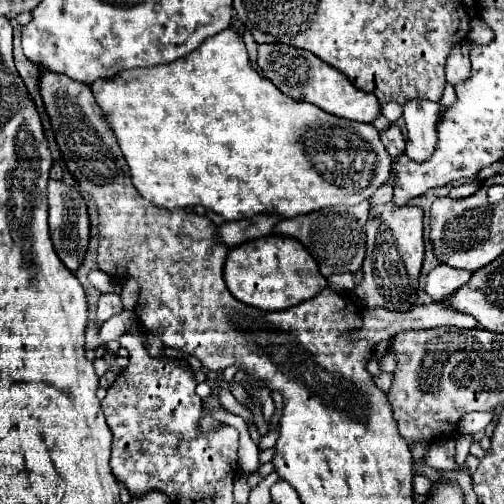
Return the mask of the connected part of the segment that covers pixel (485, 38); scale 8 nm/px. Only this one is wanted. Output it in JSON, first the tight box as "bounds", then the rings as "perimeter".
{"bounds":[469,17,493,43],"perimeter":[[[469,17],[469,41],[475,41],[475,43],[489,43],[489,39],[493,37],[491,29],[477,17]]]}

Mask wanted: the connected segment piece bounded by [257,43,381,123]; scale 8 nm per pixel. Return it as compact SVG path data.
M271 43L271 45L259 45L257 47L257 65L263 71L263 75L287 97L295 101L307 101L323 111L349 119L349 121L361 121L361 123L373 123L377 115L381 115L381 103L377 97L355 89L351 81L333 69L331 65L323 63L319 57L305 49L297 49L293 45L283 43Z

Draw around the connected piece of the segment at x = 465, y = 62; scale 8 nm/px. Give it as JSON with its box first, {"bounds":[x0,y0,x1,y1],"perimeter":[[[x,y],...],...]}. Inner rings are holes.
{"bounds":[445,41,471,85],"perimeter":[[[463,41],[461,45],[455,45],[453,51],[449,53],[447,57],[447,63],[445,63],[445,75],[447,75],[447,81],[451,85],[459,83],[459,81],[465,81],[471,73],[471,61],[469,61],[469,43]]]}

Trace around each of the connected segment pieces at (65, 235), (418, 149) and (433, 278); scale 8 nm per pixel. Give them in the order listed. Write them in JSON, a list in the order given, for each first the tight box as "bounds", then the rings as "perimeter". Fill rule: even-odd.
[{"bounds":[49,179,89,271],"perimeter":[[[49,179],[49,231],[53,247],[59,255],[59,259],[65,263],[67,269],[75,271],[81,267],[87,247],[89,247],[89,211],[83,195],[77,191],[75,185],[69,185],[65,181],[53,181]]]},{"bounds":[403,99,441,161],"perimeter":[[[411,99],[403,105],[407,123],[407,149],[405,155],[415,161],[427,161],[437,145],[437,121],[441,107],[433,101]]]},{"bounds":[427,265,471,301],"perimeter":[[[437,265],[429,275],[427,275],[427,293],[435,301],[443,301],[451,293],[455,293],[461,285],[469,281],[471,273],[463,269],[455,269],[449,265]]]}]

